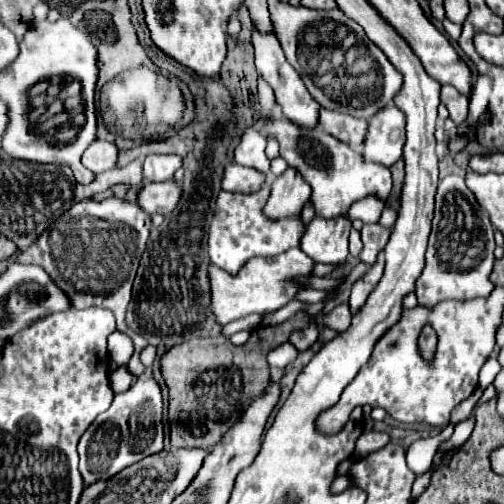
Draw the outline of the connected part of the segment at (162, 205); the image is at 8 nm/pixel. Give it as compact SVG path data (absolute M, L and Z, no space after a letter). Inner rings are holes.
M175 181L147 183L137 193L139 207L149 215L155 215L155 213L169 215L175 209L177 201L179 201L179 187Z

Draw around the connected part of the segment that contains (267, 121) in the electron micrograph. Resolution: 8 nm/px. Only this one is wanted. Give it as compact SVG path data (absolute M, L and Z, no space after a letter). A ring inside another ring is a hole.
M257 117L255 119L255 127L259 127L259 131L269 139L277 139L279 141L279 155L287 161L289 167L293 167L297 173L301 173L301 177L311 185L313 193L311 193L311 203L315 207L315 215L323 217L323 219L333 219L333 217L339 217L339 215L345 215L347 209L367 197L369 193L377 193L379 199L387 199L389 191L391 191L391 173L389 169L385 169L383 165L377 165L377 163L363 163L363 157L359 153L355 153L349 145L341 143L339 139L335 139L333 135L321 131L319 127L313 127L313 129L307 129L307 127L299 127L295 125L293 121L285 119L285 117Z

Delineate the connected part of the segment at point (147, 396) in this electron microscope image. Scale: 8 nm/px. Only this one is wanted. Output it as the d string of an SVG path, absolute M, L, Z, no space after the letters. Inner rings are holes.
M139 377L129 391L115 395L111 407L87 427L79 441L79 471L85 485L107 481L125 467L163 449L161 389L151 377ZM153 431L153 435L151 435Z

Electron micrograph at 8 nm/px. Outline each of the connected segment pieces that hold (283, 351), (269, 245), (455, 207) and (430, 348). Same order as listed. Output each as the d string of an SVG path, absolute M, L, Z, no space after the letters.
M283 343L279 347L275 347L275 351L267 353L267 363L273 371L281 371L285 369L291 361L295 361L299 355L299 351L291 345L291 343Z
M261 185L259 191L247 193L247 195L229 193L229 191L221 191L217 195L215 215L213 215L213 223L209 227L209 239L207 239L211 263L235 275L235 271L239 271L239 267L243 267L243 263L247 263L247 259L251 257L271 257L291 247L299 247L299 239L305 231L301 217L267 221L263 217L263 207L267 203L267 197L269 197L267 185Z
M449 175L439 183L435 197L435 217L433 231L427 247L425 271L417 279L417 301L425 307L435 307L439 301L447 299L475 299L487 297L493 291L489 275L493 271L493 225L487 213L477 203L473 191L465 185L465 179L459 175Z
M425 327L419 335L419 353L425 361L431 361L435 357L437 347L437 334L431 327Z

